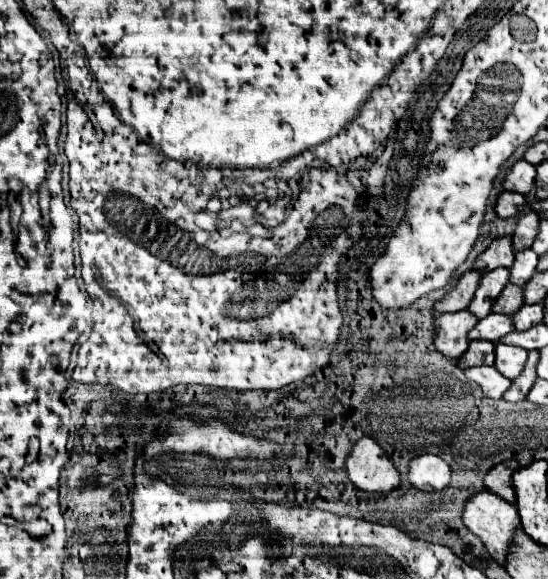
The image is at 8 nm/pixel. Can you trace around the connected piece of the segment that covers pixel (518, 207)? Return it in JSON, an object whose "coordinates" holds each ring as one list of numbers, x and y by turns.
{"coordinates":[[505,191,505,193,499,195,497,205,495,205,495,211,497,211,499,217,503,217,503,219,511,219,511,217,523,213,525,205,529,205,529,203,527,203,527,199,525,199,521,193]]}

